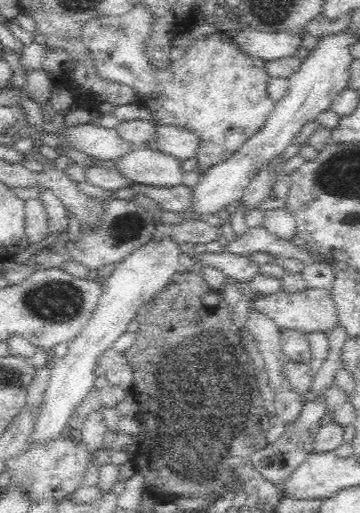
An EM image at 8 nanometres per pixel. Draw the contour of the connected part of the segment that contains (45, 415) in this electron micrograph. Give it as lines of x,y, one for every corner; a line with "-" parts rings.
169,238
162,241
151,240
141,248
135,249
115,267
109,278
104,281
103,294
91,319
81,334
69,345
67,353
56,359
53,364
40,413
28,442
50,440
55,437
52,433
57,433
61,425
68,425
71,411
87,395
87,391
93,387
93,377
99,374
96,367
98,355
113,346
113,343
127,331
128,324
133,321
139,307
149,301
149,298
156,296
173,275
181,270
181,253
179,245

